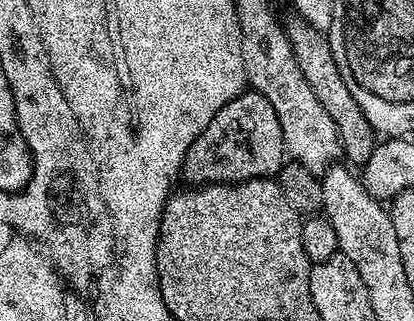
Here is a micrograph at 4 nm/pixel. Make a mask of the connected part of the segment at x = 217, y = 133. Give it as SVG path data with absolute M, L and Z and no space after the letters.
M256 92L239 95L231 104L215 112L215 120L199 132L199 136L187 148L181 164L180 177L194 187L206 184L232 184L246 182L252 178L273 178L285 162L283 128L279 128L279 116L267 100Z

